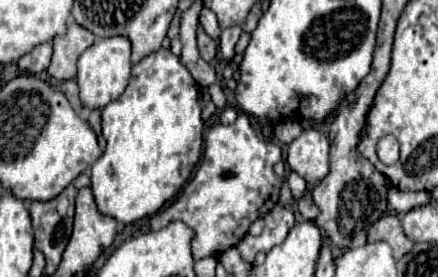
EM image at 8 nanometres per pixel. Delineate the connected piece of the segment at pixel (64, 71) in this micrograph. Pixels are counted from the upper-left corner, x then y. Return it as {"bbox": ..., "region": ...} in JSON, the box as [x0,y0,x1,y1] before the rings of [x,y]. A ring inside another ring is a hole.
{"bbox":[47,18,95,80],"region":[[[71,18],[67,22],[67,34],[65,36],[57,36],[53,40],[53,60],[51,66],[47,68],[47,72],[55,78],[55,80],[71,80],[77,74],[77,60],[79,56],[95,42],[95,36],[75,24]]]}

